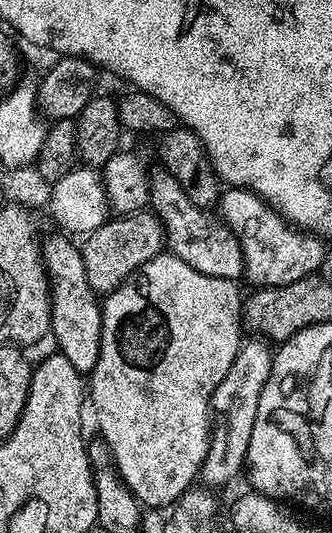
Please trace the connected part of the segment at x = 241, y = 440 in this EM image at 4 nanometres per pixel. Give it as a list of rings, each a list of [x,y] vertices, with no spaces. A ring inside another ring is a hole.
[[[262,338],[250,339],[239,348],[232,366],[228,366],[228,374],[224,374],[224,382],[220,382],[210,396],[210,445],[202,463],[200,480],[214,490],[228,483],[238,471],[243,471],[248,442],[252,442],[252,426],[256,426],[256,410],[260,410],[260,394],[272,370],[274,352],[271,345]]]

